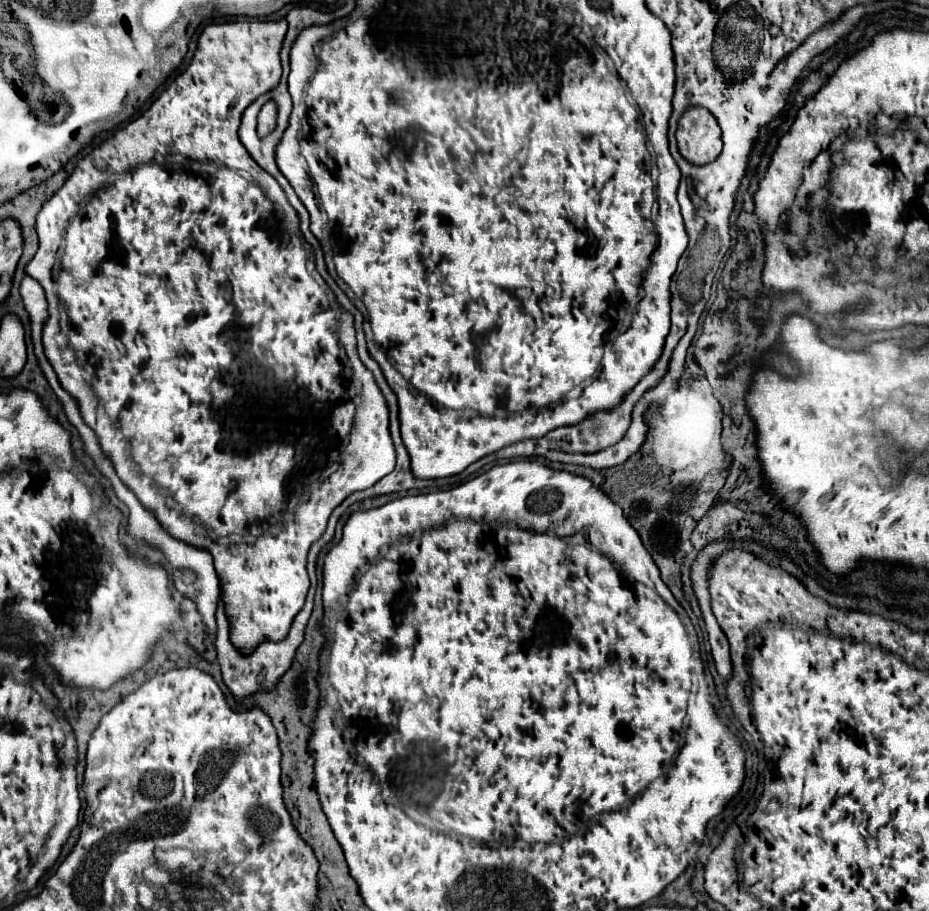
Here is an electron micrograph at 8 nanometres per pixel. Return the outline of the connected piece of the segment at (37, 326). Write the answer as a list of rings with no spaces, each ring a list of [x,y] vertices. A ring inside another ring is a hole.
[[[24,277],[20,283],[20,295],[22,295],[22,303],[24,309],[28,311],[30,317],[30,337],[32,339],[40,339],[40,331],[42,331],[42,321],[46,319],[46,297],[42,287],[38,285],[38,281]]]

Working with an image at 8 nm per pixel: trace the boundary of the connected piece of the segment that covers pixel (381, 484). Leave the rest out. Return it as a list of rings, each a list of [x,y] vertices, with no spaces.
[[[398,423],[398,435],[392,433],[392,439],[394,439],[394,447],[398,453],[396,469],[390,475],[386,475],[386,479],[380,479],[374,487],[370,487],[366,491],[358,491],[358,501],[368,499],[368,497],[376,497],[376,495],[390,495],[390,493],[408,491],[408,489],[418,487],[418,479],[408,469],[408,453],[406,453],[402,439],[400,439],[400,423]]]

